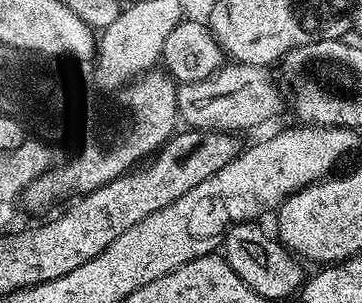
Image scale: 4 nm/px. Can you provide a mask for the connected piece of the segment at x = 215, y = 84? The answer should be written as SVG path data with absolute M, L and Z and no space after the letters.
M233 62L197 83L180 83L176 89L179 118L198 131L248 131L260 127L280 111L280 91L267 67Z

